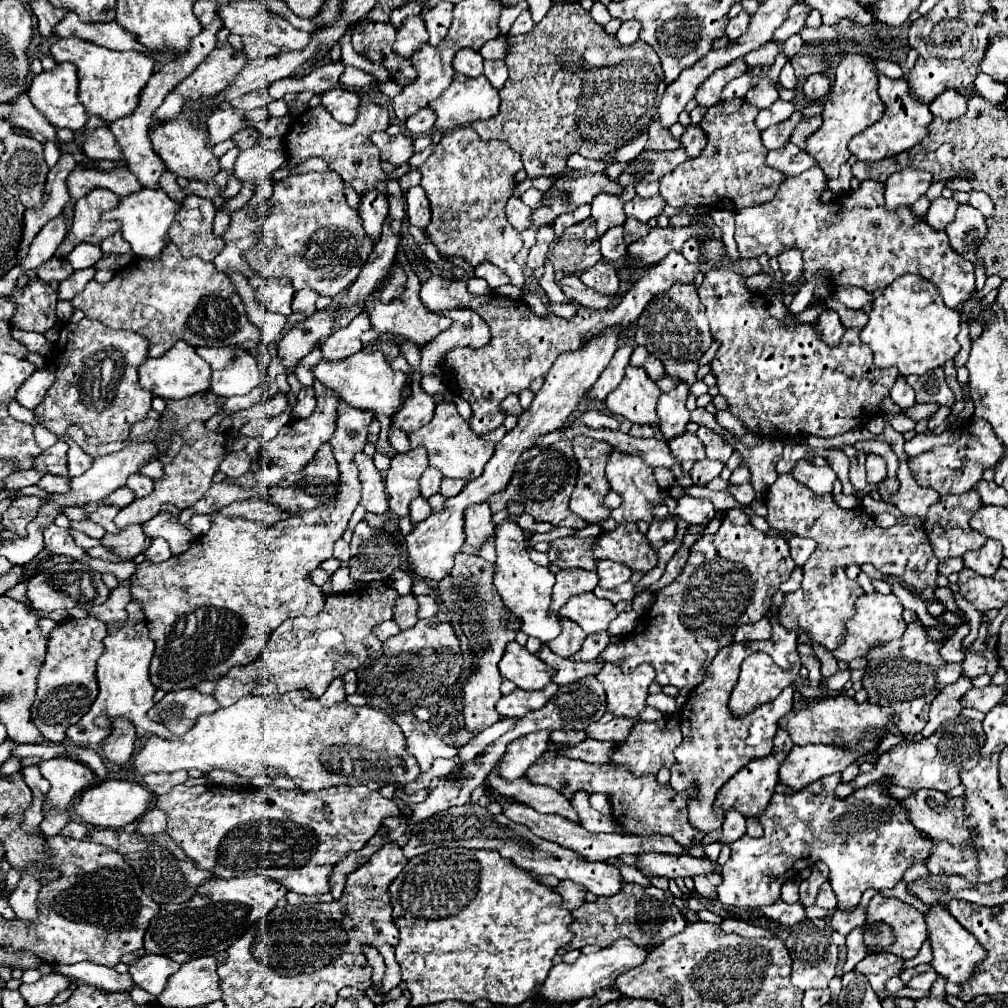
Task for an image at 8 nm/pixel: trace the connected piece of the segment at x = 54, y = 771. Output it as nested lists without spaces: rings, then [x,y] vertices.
[[[55,757],[39,763],[41,775],[51,783],[51,791],[43,803],[43,815],[51,815],[51,809],[71,811],[73,797],[89,789],[95,781],[95,773],[69,757]]]

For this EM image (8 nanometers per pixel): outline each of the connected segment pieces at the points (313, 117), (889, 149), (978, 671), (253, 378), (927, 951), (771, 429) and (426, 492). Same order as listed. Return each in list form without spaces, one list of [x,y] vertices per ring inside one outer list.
[[[361,93],[359,95],[359,113],[357,113],[357,121],[353,125],[343,125],[339,121],[335,121],[325,107],[315,107],[315,109],[307,109],[301,115],[297,115],[289,127],[289,133],[285,135],[287,143],[301,143],[301,155],[287,155],[287,161],[273,173],[273,183],[277,183],[279,179],[287,177],[291,173],[293,167],[305,163],[309,157],[321,157],[327,161],[329,169],[339,173],[343,177],[343,181],[347,181],[355,191],[361,191],[361,195],[367,189],[375,189],[379,193],[387,195],[387,181],[395,181],[401,175],[405,175],[411,167],[409,165],[401,165],[397,169],[393,169],[391,173],[385,173],[381,167],[381,159],[379,159],[379,149],[375,147],[375,143],[369,139],[371,133],[375,131],[385,131],[390,126],[391,117],[389,111],[379,105],[379,101],[373,97],[373,93]]]
[[[879,73],[879,95],[885,103],[885,115],[881,121],[871,125],[869,129],[857,133],[849,141],[849,151],[859,161],[879,161],[885,157],[895,157],[913,145],[917,141],[923,141],[929,135],[929,125],[933,121],[933,113],[929,111],[929,105],[917,101],[913,93],[909,93],[909,83],[905,79],[889,79],[883,73]]]
[[[963,647],[963,653],[965,653],[965,661],[963,661],[963,675],[967,675],[969,679],[971,679],[971,677],[977,677],[977,675],[983,675],[983,673],[985,673],[985,667],[987,667],[985,657],[983,657],[983,655],[979,655],[979,653],[969,651],[967,647]]]
[[[197,347],[195,353],[211,365],[211,391],[219,397],[247,395],[261,383],[261,371],[251,351],[233,347]]]
[[[925,941],[925,945],[921,947],[921,951],[917,953],[917,957],[913,957],[911,961],[905,963],[905,969],[915,967],[915,965],[919,965],[919,963],[929,963],[929,961],[931,961],[931,945],[929,945],[929,941]]]
[[[711,269],[701,287],[699,287],[699,299],[701,303],[705,305],[705,311],[707,311],[707,319],[709,319],[709,325],[711,325],[711,333],[713,333],[713,339],[719,339],[721,341],[721,347],[715,355],[715,359],[711,361],[711,369],[713,369],[713,375],[717,377],[717,387],[719,387],[719,393],[727,399],[727,409],[729,413],[733,413],[735,417],[739,417],[745,425],[747,431],[759,435],[759,437],[777,437],[777,439],[785,439],[785,437],[807,437],[807,435],[819,435],[819,437],[835,437],[835,435],[841,435],[841,433],[847,433],[851,429],[857,429],[857,427],[865,427],[873,417],[881,415],[881,401],[885,397],[889,397],[889,389],[893,387],[895,379],[897,379],[897,369],[889,367],[889,369],[877,369],[873,365],[873,355],[869,351],[869,347],[861,345],[859,341],[859,329],[847,329],[841,343],[837,347],[827,347],[823,341],[821,341],[821,333],[817,333],[815,329],[815,323],[791,323],[791,325],[785,325],[785,319],[797,319],[799,315],[797,313],[791,313],[789,307],[785,311],[785,317],[783,319],[777,319],[769,313],[769,299],[763,295],[763,293],[753,293],[747,289],[745,285],[745,279],[735,273],[735,271],[725,271],[725,269]]]
[[[429,467],[429,469],[425,469],[425,473],[421,475],[421,495],[423,497],[431,497],[433,493],[437,493],[439,491],[439,485],[441,485],[441,473],[437,473],[437,469],[433,469],[433,467]]]

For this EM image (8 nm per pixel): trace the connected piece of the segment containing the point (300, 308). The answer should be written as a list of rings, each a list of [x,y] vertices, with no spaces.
[[[301,289],[295,293],[293,297],[293,305],[291,305],[291,311],[293,313],[299,313],[303,317],[309,317],[309,313],[315,313],[315,301],[317,301],[317,293],[313,293],[311,289]]]

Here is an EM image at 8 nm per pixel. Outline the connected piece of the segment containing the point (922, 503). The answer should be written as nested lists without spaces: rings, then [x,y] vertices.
[[[906,461],[899,462],[897,478],[901,481],[901,487],[895,493],[895,507],[905,517],[925,519],[929,507],[939,501],[939,493],[929,487],[919,487]]]

